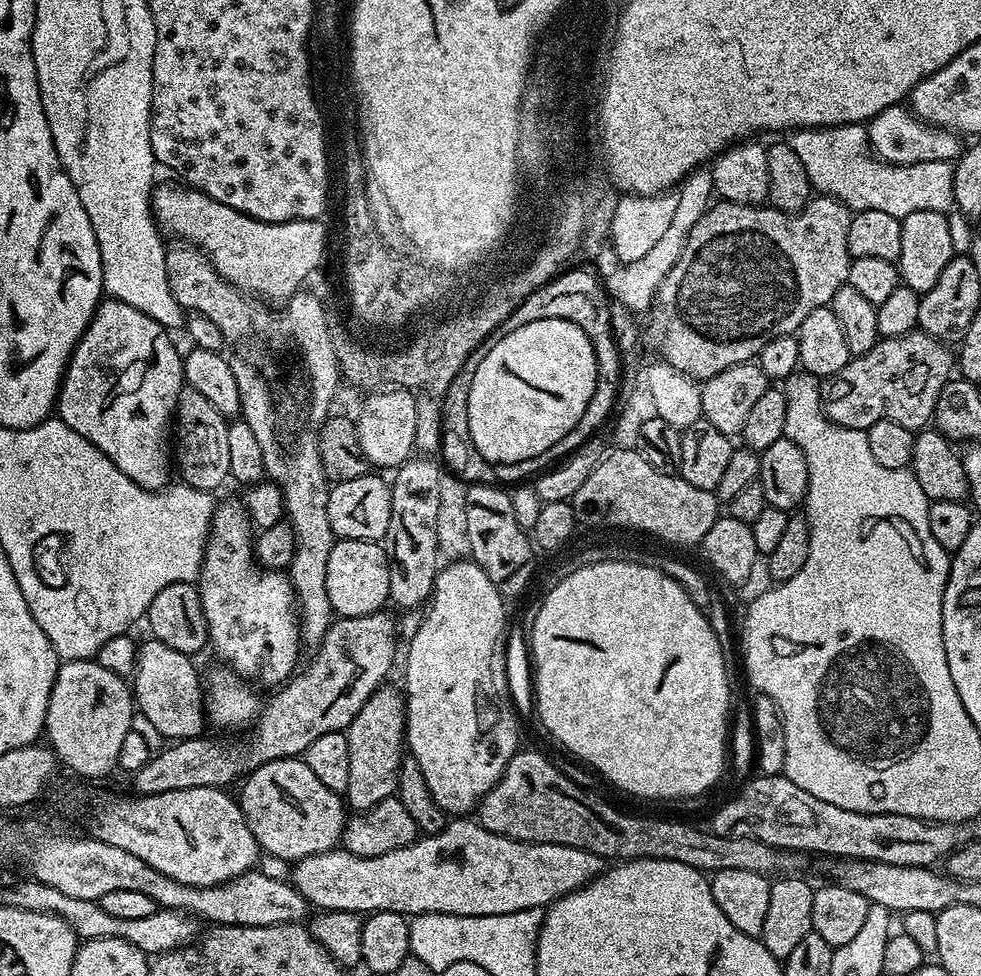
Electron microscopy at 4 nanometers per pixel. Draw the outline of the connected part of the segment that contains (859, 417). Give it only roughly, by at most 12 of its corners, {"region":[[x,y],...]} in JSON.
{"region":[[885,336],[820,389],[838,426],[924,430],[954,352]]}

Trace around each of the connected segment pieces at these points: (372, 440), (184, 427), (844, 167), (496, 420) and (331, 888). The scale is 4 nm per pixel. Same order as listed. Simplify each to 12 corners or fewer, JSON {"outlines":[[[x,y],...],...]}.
{"outlines":[[[376,390],[355,417],[369,465],[413,455],[417,397]],[[192,385],[174,413],[181,481],[229,479],[229,421]],[[864,124],[786,143],[853,213],[953,211],[951,163],[887,164]],[[578,325],[522,326],[476,376],[493,465],[553,451],[596,368]],[[472,818],[374,858],[291,865],[313,909],[489,916],[549,904],[606,862]]]}

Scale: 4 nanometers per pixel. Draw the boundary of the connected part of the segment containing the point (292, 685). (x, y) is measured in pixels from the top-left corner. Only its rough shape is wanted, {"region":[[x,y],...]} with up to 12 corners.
{"region":[[336,618],[240,748],[177,740],[137,793],[224,788],[344,732],[385,683],[398,620]]}

